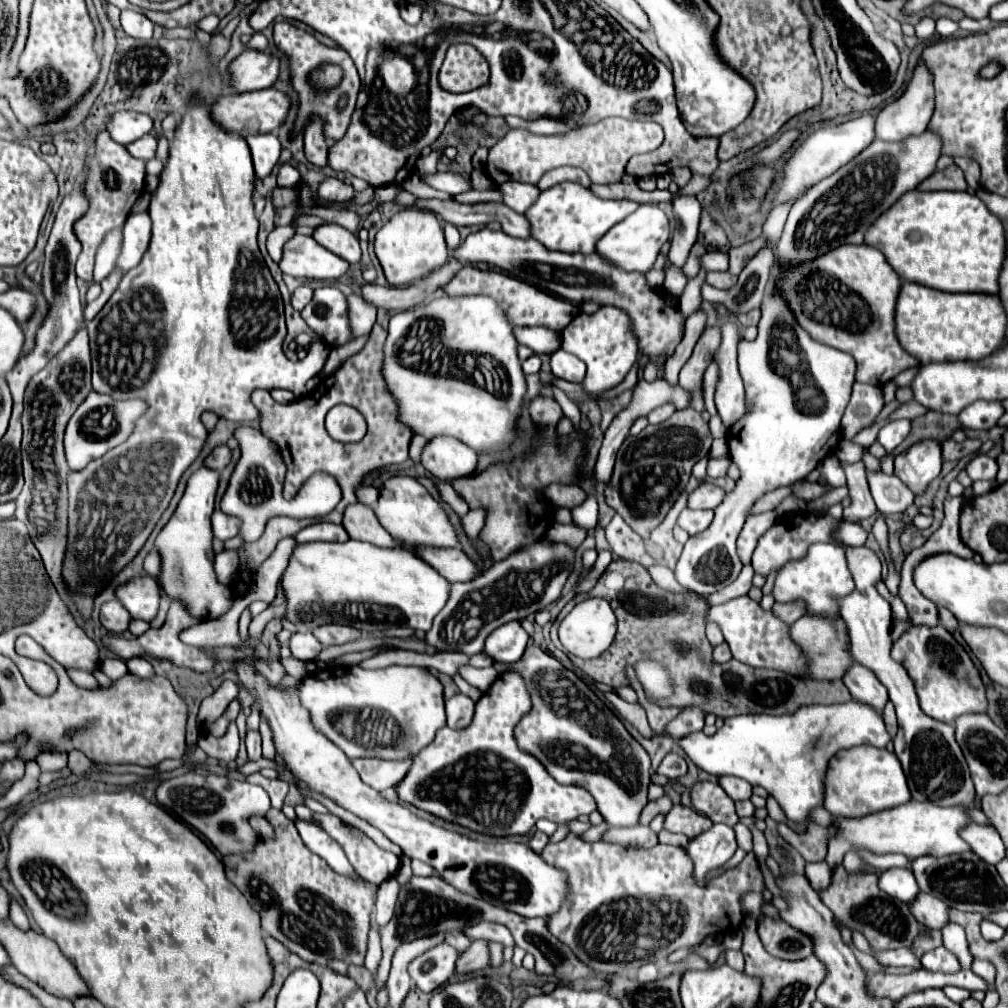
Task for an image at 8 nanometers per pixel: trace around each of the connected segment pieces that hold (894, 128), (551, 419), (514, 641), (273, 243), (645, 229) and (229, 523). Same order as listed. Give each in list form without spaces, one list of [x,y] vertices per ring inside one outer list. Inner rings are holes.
[[[919,58],[913,76],[905,88],[905,92],[891,104],[887,104],[879,114],[877,114],[877,138],[879,140],[903,140],[905,136],[913,136],[913,134],[921,134],[925,132],[931,114],[935,108],[935,94],[933,94],[933,76],[927,68],[927,64],[923,62],[923,58]]]
[[[547,396],[533,398],[527,408],[529,408],[533,422],[537,422],[537,424],[557,424],[563,416],[559,404],[553,398],[547,398]]]
[[[509,622],[487,636],[485,654],[495,662],[517,662],[525,652],[527,640],[529,634],[521,628],[521,624]]]
[[[277,226],[275,230],[269,232],[267,236],[267,250],[269,250],[269,256],[279,262],[281,260],[281,252],[283,252],[283,244],[295,234],[295,228],[293,226]]]
[[[641,204],[637,208],[637,212],[633,212],[623,222],[613,226],[597,242],[597,252],[601,256],[605,256],[609,262],[617,264],[619,268],[625,268],[627,272],[633,272],[633,270],[647,272],[653,266],[661,246],[669,240],[669,236],[671,236],[671,222],[665,216],[665,212],[659,206],[655,206],[655,204]]]
[[[215,510],[211,520],[213,520],[213,534],[215,534],[215,538],[219,538],[219,540],[229,540],[229,538],[233,538],[233,536],[239,534],[241,520],[237,522],[235,516],[227,516],[227,514],[223,514],[221,510]]]

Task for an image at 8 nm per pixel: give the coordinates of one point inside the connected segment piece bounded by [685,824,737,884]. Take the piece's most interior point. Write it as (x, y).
(713, 848)

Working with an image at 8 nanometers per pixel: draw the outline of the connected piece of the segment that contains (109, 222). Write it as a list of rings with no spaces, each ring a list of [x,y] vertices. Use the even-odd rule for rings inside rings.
[[[101,130],[97,134],[95,154],[89,160],[89,170],[83,182],[83,192],[89,198],[89,210],[75,222],[75,236],[83,246],[77,262],[77,276],[81,280],[85,282],[93,280],[93,260],[101,240],[109,230],[125,222],[131,206],[143,192],[143,184],[145,184],[145,162],[129,156],[125,146],[113,144],[113,140],[109,140],[109,134]]]

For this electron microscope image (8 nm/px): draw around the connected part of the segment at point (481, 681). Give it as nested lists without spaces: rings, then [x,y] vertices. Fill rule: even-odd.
[[[463,664],[463,666],[459,668],[459,674],[461,674],[471,686],[479,688],[481,692],[485,692],[485,690],[493,684],[493,680],[497,678],[497,670],[495,670],[493,666],[479,670],[479,668],[471,668],[469,664]]]

